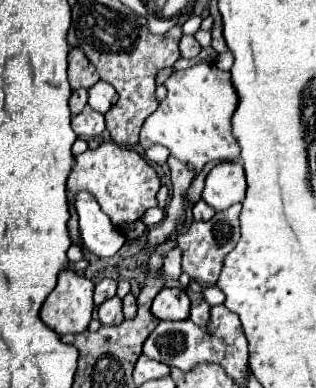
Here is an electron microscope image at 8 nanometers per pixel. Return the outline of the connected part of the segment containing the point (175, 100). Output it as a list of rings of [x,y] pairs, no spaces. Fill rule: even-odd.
[[[201,61],[191,69],[173,73],[165,83],[165,89],[167,97],[143,123],[139,137],[143,149],[163,145],[175,159],[191,165],[195,175],[211,161],[227,163],[239,159],[239,145],[231,135],[231,115],[237,107],[237,93],[231,85],[229,71],[217,69],[215,63]]]

